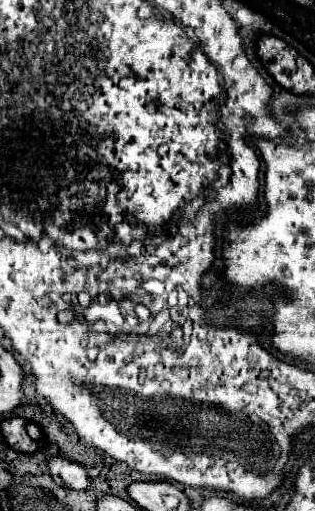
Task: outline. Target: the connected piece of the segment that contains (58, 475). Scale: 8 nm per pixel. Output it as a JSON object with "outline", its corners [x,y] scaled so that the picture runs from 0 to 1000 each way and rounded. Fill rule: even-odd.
{"outline":[[[162,890],[149,898],[149,910],[162,918],[162,933],[181,949],[200,949],[200,953],[225,953],[225,957],[283,957],[283,933],[276,933],[276,922],[263,910],[238,906],[238,902],[219,902],[219,898],[200,898],[187,890]]]}

